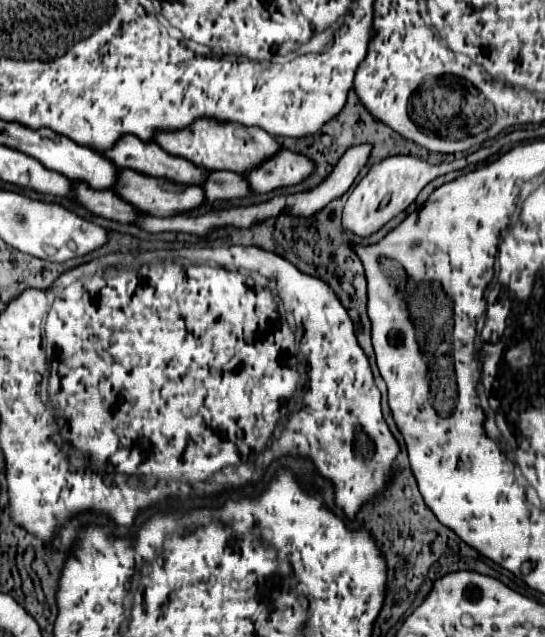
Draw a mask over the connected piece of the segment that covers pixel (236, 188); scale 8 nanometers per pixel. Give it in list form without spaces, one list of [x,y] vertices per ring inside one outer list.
[[[208,171],[200,187],[208,201],[216,201],[216,199],[228,201],[250,193],[250,187],[246,187],[246,179],[242,179],[242,175],[234,171]]]

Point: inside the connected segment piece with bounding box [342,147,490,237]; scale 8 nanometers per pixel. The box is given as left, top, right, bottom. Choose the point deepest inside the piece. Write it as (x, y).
(390, 186)

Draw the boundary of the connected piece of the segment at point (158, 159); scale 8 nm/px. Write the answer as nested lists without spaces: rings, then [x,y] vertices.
[[[122,135],[108,151],[102,151],[102,157],[110,159],[118,169],[134,169],[152,177],[174,179],[176,183],[198,185],[198,175],[202,175],[202,167],[168,155],[154,141],[142,141],[136,135]]]

